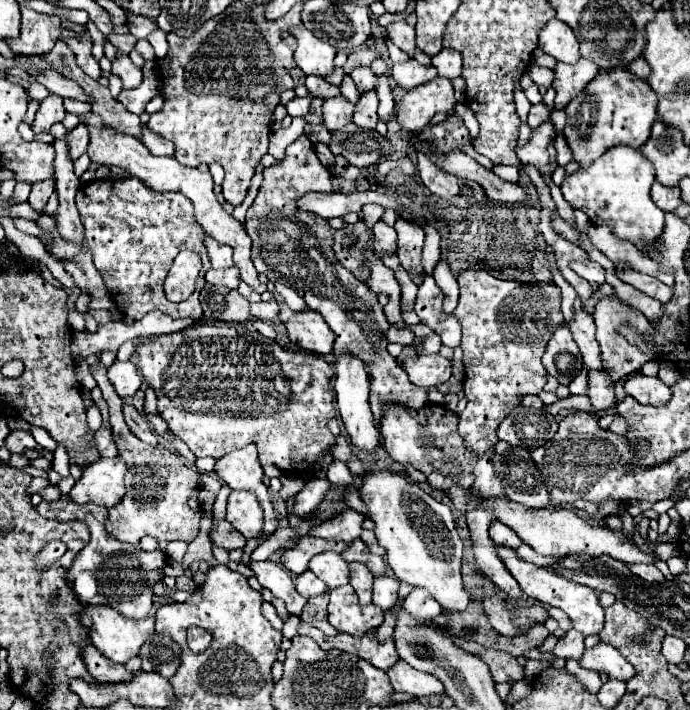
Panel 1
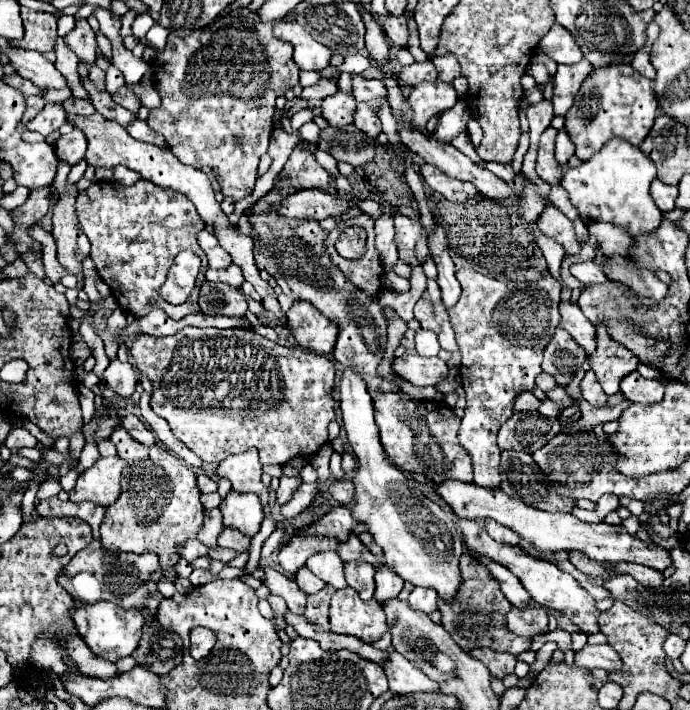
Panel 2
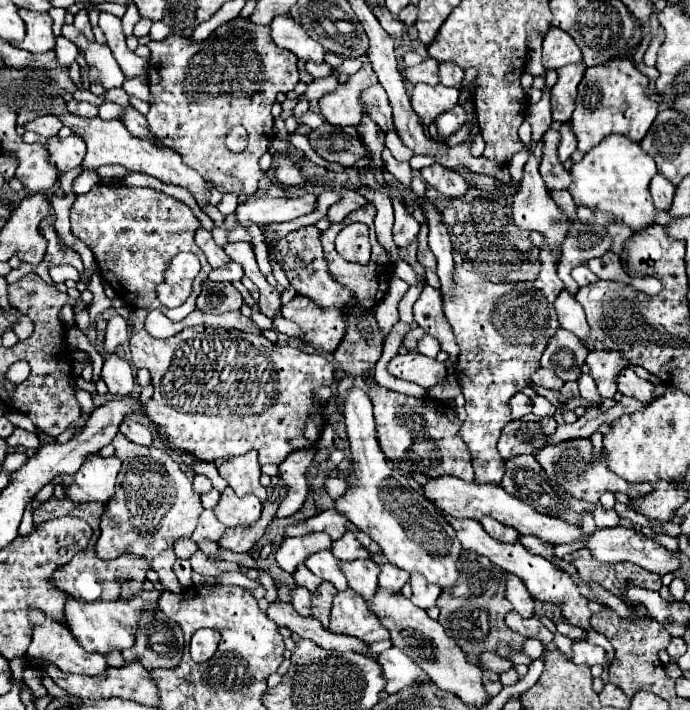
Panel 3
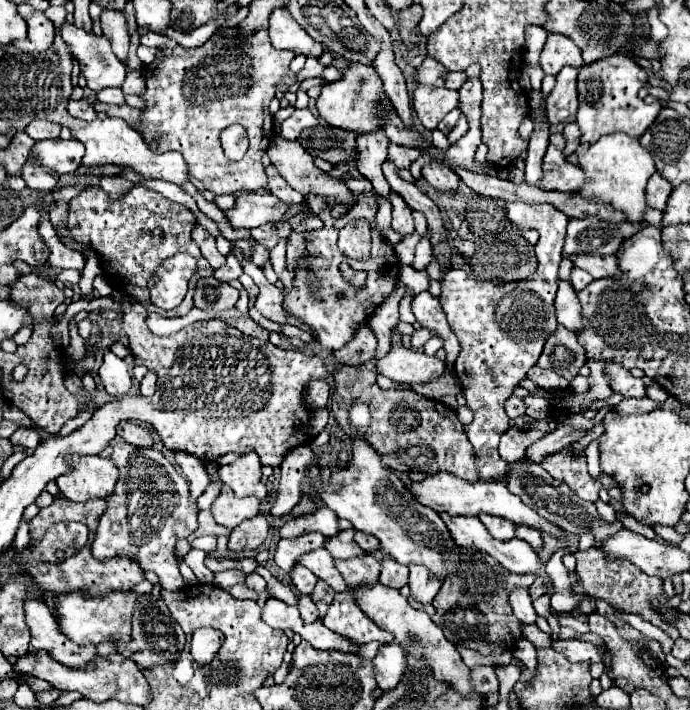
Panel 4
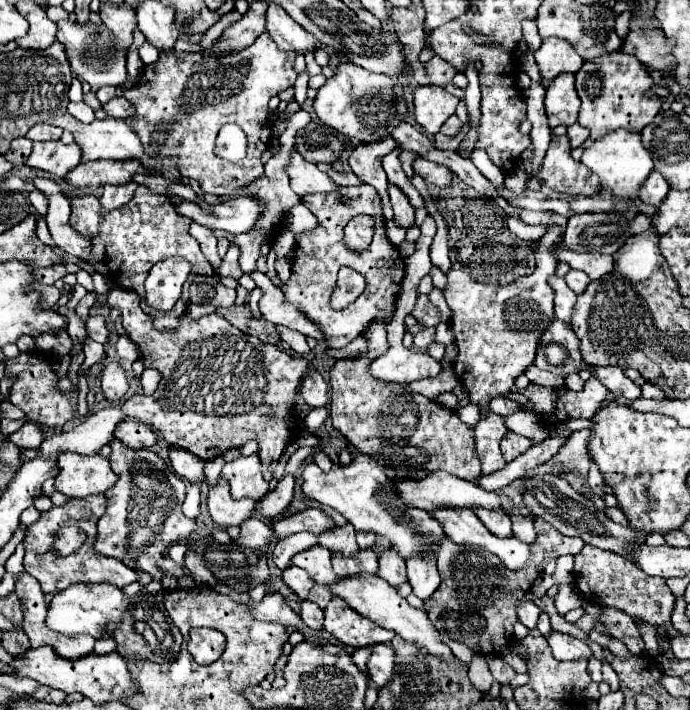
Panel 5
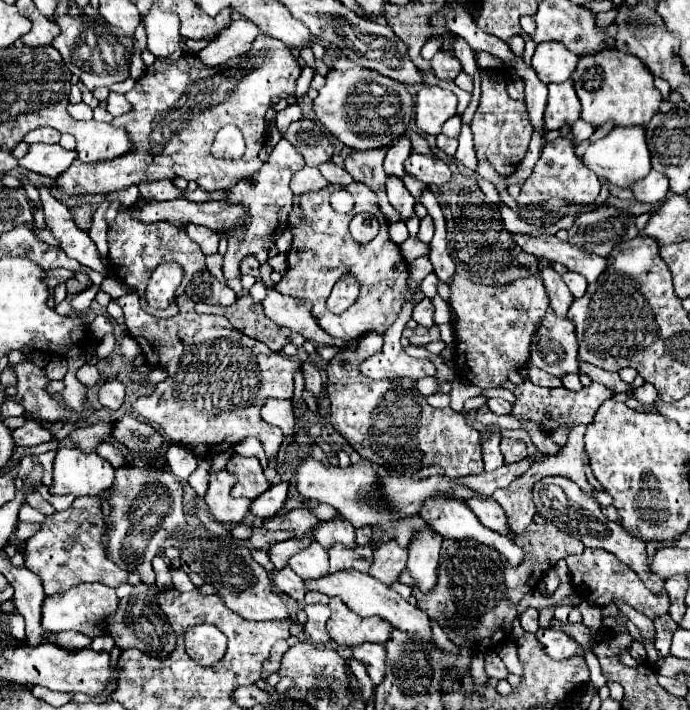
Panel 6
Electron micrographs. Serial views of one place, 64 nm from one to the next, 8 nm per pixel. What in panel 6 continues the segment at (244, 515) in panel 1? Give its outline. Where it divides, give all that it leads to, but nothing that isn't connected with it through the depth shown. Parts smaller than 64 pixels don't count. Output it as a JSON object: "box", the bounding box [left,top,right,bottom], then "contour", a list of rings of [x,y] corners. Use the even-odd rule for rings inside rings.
{"box":[204,468,252,524],"contour":[[[226,468],[210,472],[208,476],[208,490],[204,500],[214,520],[222,524],[240,524],[250,510],[252,500],[232,498],[230,490],[234,484],[236,484],[236,476],[232,476],[232,472],[228,472]]]}

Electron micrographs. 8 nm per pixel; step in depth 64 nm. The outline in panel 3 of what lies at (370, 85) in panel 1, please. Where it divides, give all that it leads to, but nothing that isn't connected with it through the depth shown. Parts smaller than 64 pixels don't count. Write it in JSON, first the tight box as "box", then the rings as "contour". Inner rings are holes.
{"box":[362,84,396,132],"contour":[[[380,84],[368,88],[368,90],[362,94],[362,102],[364,102],[364,106],[366,106],[368,112],[370,112],[370,118],[372,118],[384,132],[388,132],[388,130],[394,130],[394,132],[396,132],[394,120],[392,120],[392,108],[390,108],[388,96],[386,96],[386,92],[384,92],[384,88],[382,88]]]}

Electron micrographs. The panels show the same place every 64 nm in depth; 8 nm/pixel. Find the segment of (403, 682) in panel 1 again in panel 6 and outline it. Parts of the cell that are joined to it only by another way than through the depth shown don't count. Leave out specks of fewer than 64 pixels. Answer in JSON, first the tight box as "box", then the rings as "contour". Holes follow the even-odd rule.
{"box":[352,644,384,684],"contour":[[[360,644],[352,646],[352,658],[366,666],[366,672],[374,684],[380,684],[384,678],[384,646],[382,644]]]}

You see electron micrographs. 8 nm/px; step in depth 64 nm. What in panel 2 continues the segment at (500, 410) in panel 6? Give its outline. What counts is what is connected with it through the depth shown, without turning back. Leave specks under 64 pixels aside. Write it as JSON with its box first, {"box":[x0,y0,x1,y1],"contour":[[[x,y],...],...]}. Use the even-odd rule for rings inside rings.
{"box":[514,392,540,412],"contour":[[[520,392],[520,396],[516,396],[514,400],[514,412],[534,412],[538,408],[540,400],[530,394],[530,392]]]}

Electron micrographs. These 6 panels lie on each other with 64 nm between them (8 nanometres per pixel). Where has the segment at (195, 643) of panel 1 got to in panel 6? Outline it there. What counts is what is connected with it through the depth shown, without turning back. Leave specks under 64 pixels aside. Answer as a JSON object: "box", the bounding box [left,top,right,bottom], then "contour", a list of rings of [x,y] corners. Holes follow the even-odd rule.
{"box":[184,624,226,666],"contour":[[[208,624],[192,626],[184,632],[184,648],[194,662],[202,666],[212,666],[226,652],[226,636],[218,628]]]}

